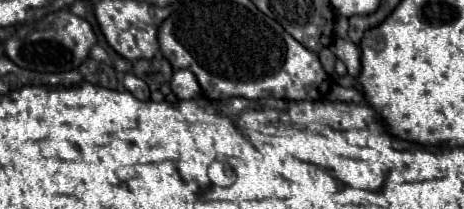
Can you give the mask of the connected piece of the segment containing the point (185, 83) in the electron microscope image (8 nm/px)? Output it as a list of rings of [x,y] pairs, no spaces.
[[[177,70],[171,78],[171,90],[179,100],[193,100],[201,96],[201,86],[191,70]]]

